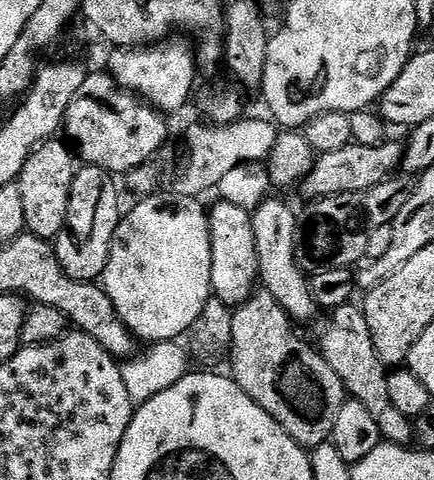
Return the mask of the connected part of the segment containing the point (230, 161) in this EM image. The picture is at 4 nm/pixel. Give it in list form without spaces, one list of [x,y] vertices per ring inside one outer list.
[[[243,117],[229,124],[209,124],[194,126],[187,132],[190,141],[190,155],[186,158],[186,167],[178,174],[172,186],[173,193],[184,198],[201,199],[202,194],[217,191],[218,185],[232,168],[249,162],[265,163],[269,159],[280,130],[273,121],[262,118]]]

